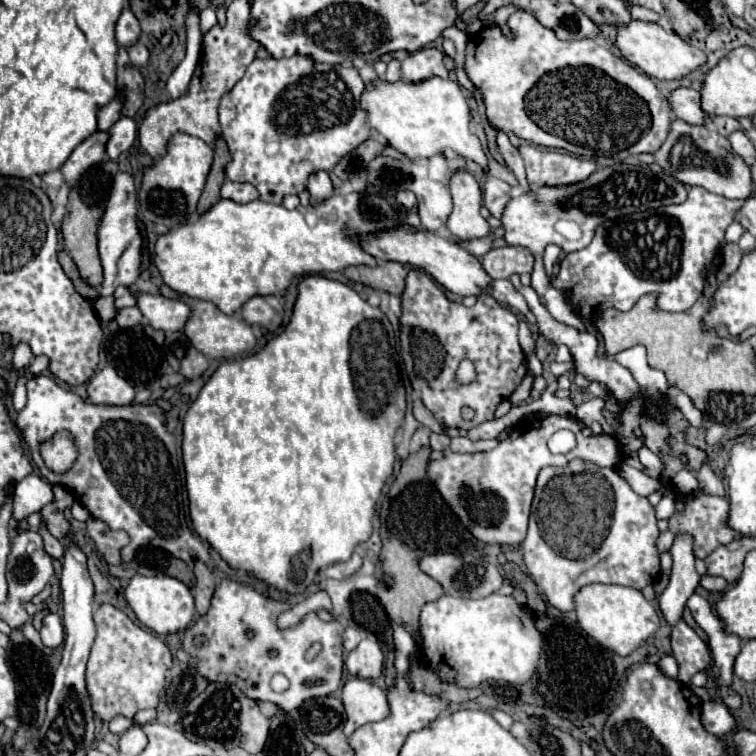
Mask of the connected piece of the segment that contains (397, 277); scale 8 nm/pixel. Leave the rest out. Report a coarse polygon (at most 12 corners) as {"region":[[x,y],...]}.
{"region":[[398,262],[352,266],[346,278],[402,296],[408,266]]}

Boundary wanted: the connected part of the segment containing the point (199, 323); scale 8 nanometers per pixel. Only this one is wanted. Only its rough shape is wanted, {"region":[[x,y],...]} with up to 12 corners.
{"region":[[200,300],[184,326],[208,358],[224,360],[256,346],[252,328]]}

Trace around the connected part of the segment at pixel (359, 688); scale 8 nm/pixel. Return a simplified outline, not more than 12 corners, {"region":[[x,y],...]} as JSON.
{"region":[[362,678],[344,684],[346,736],[390,714],[386,692]]}

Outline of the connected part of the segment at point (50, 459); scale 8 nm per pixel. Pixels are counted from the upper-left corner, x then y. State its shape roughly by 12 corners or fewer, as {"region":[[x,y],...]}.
{"region":[[68,432],[40,444],[44,464],[56,474],[76,462],[76,442]]}

